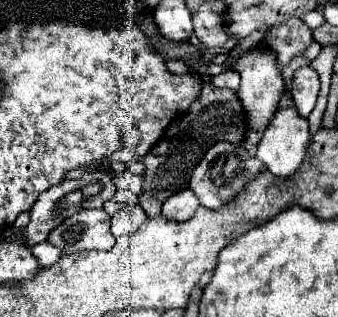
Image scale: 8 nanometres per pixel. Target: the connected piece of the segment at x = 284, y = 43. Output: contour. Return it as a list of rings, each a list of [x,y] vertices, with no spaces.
[[[292,16],[284,24],[276,24],[268,30],[264,44],[278,52],[278,66],[284,68],[294,56],[302,54],[312,42],[310,26],[300,18]]]

